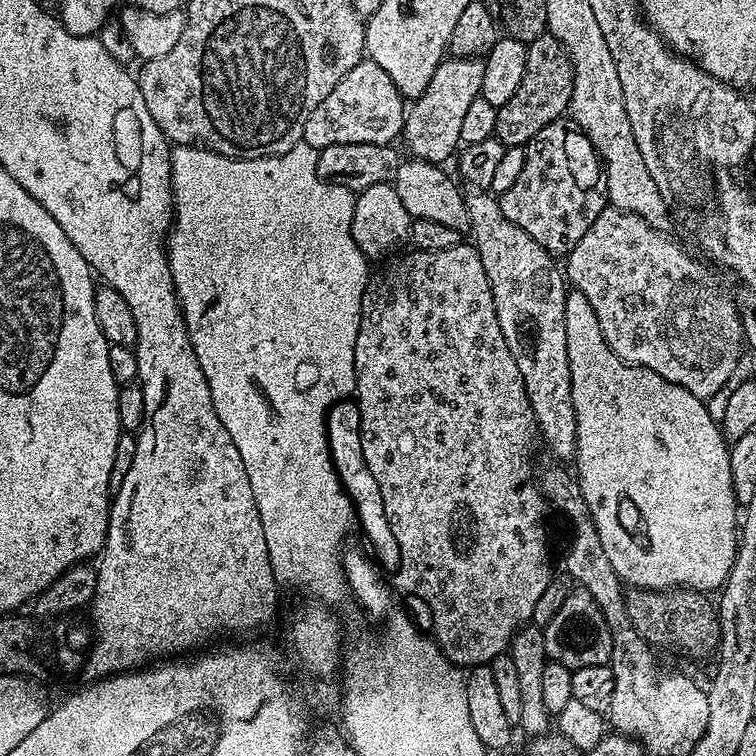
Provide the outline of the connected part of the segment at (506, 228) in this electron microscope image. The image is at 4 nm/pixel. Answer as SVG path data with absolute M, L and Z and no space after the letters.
M472 190L464 197L466 210L470 214L470 240L482 258L482 270L490 282L494 294L494 310L498 314L498 326L502 326L502 338L518 362L518 374L526 386L530 406L534 410L536 427L539 435L548 442L548 448L557 456L557 461L568 462L576 454L576 419L572 401L572 379L570 378L570 358L566 350L566 298L569 289L566 287L566 276L557 261L530 234L518 230L506 214L502 214L500 201L491 191Z

